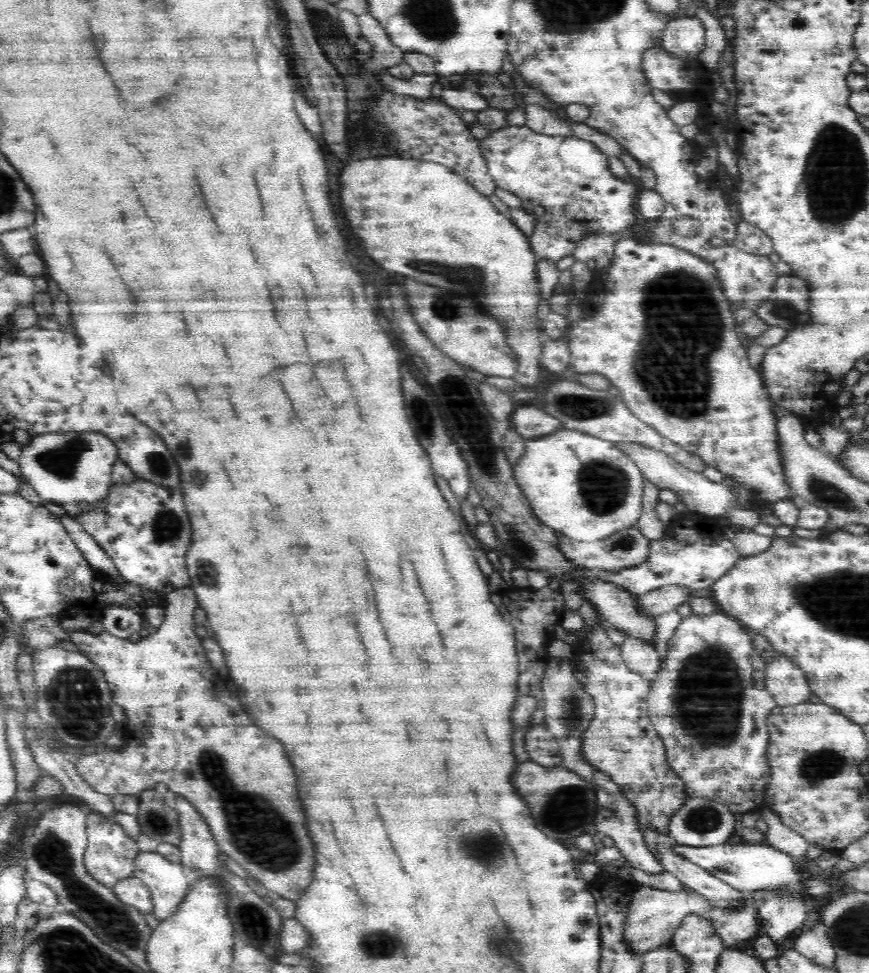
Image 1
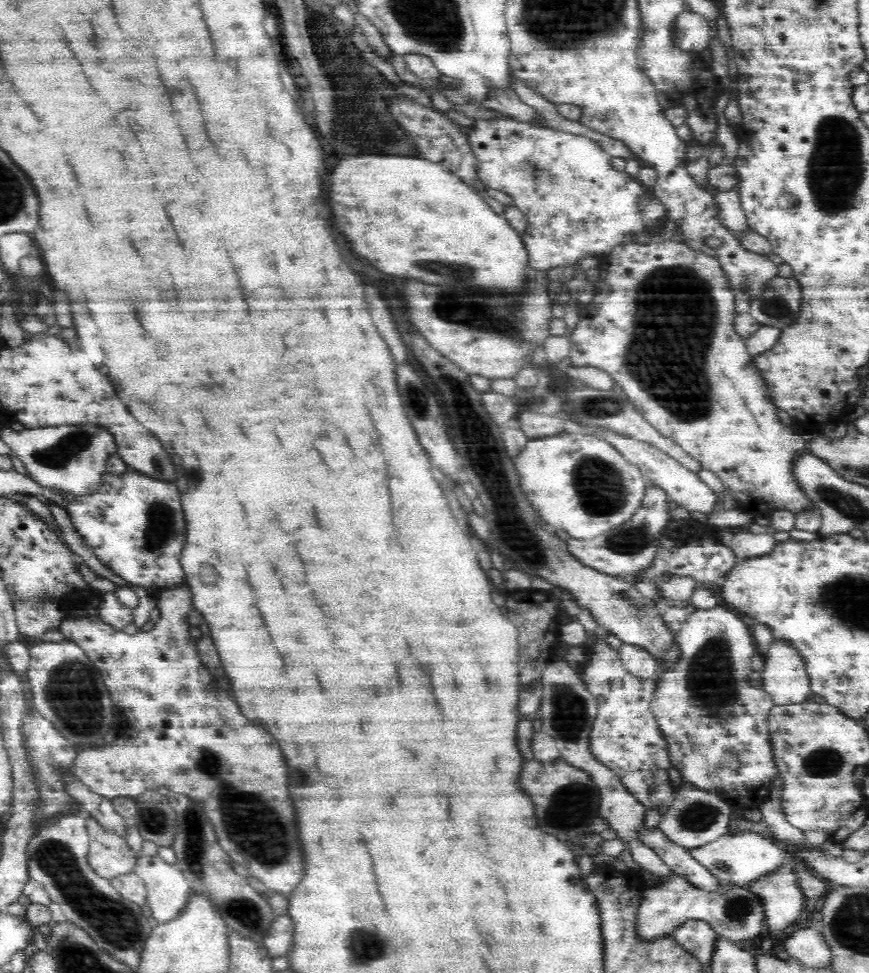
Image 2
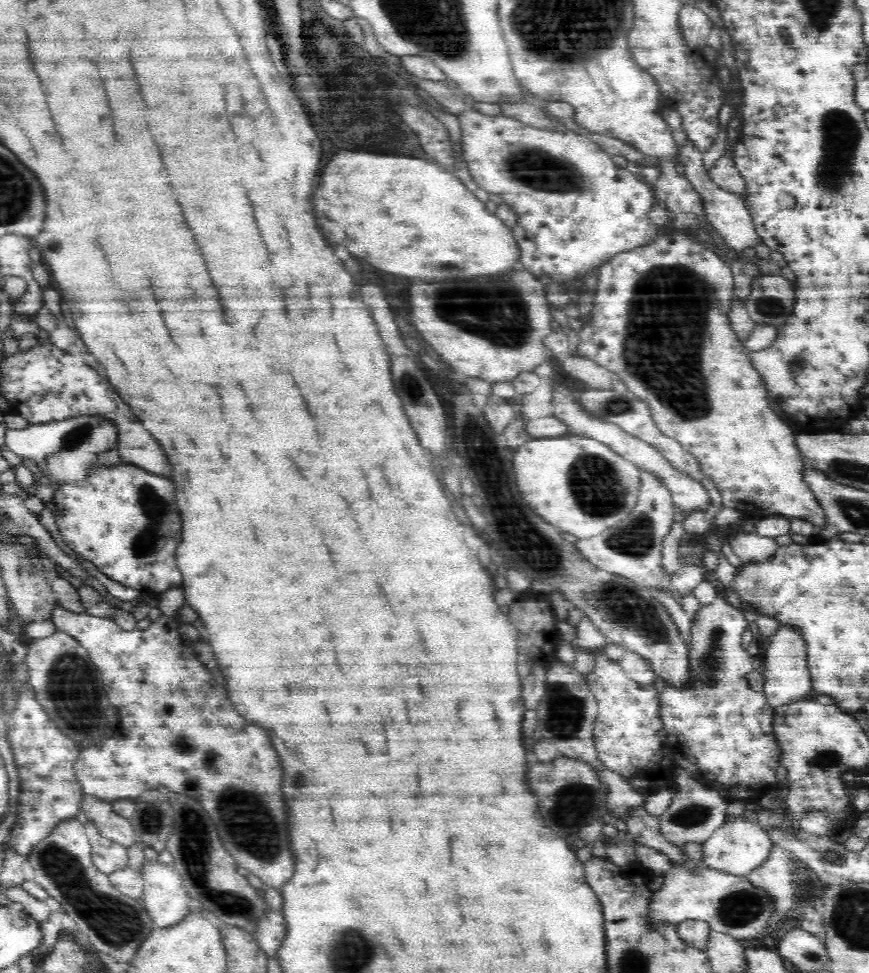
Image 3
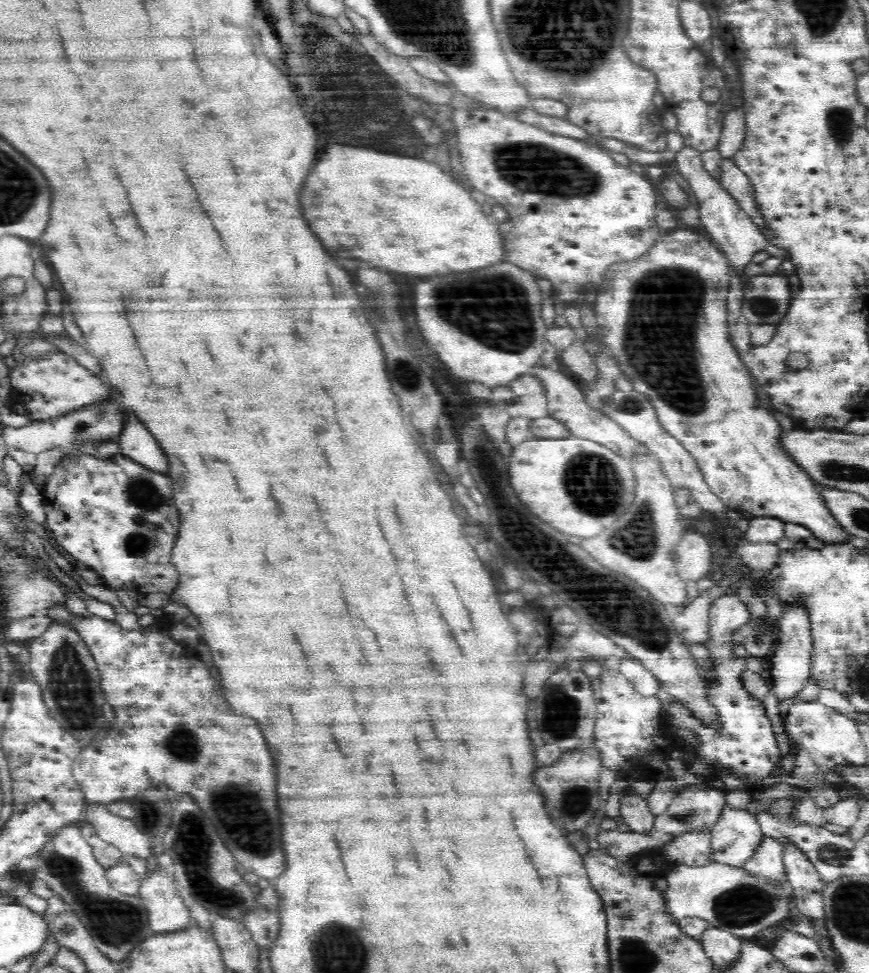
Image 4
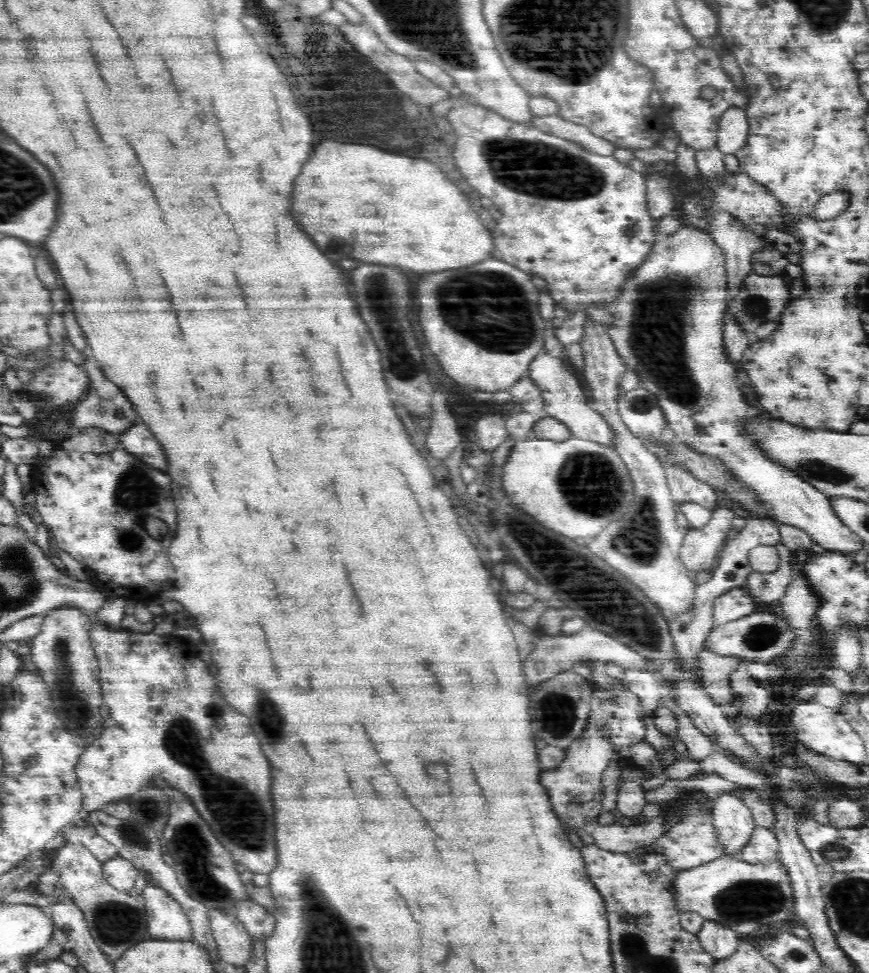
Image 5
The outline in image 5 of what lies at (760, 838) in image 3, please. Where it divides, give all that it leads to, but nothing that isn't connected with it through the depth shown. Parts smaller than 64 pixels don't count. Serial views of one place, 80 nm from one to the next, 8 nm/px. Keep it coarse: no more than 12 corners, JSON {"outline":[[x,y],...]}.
{"outline":[[741,790],[712,800],[726,854],[739,855],[754,828]]}

